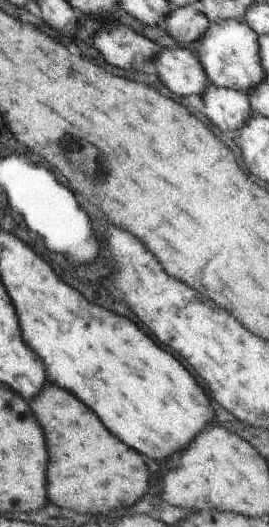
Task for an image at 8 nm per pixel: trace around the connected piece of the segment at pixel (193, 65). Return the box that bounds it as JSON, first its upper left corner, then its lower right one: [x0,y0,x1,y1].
[153,47,208,98]

